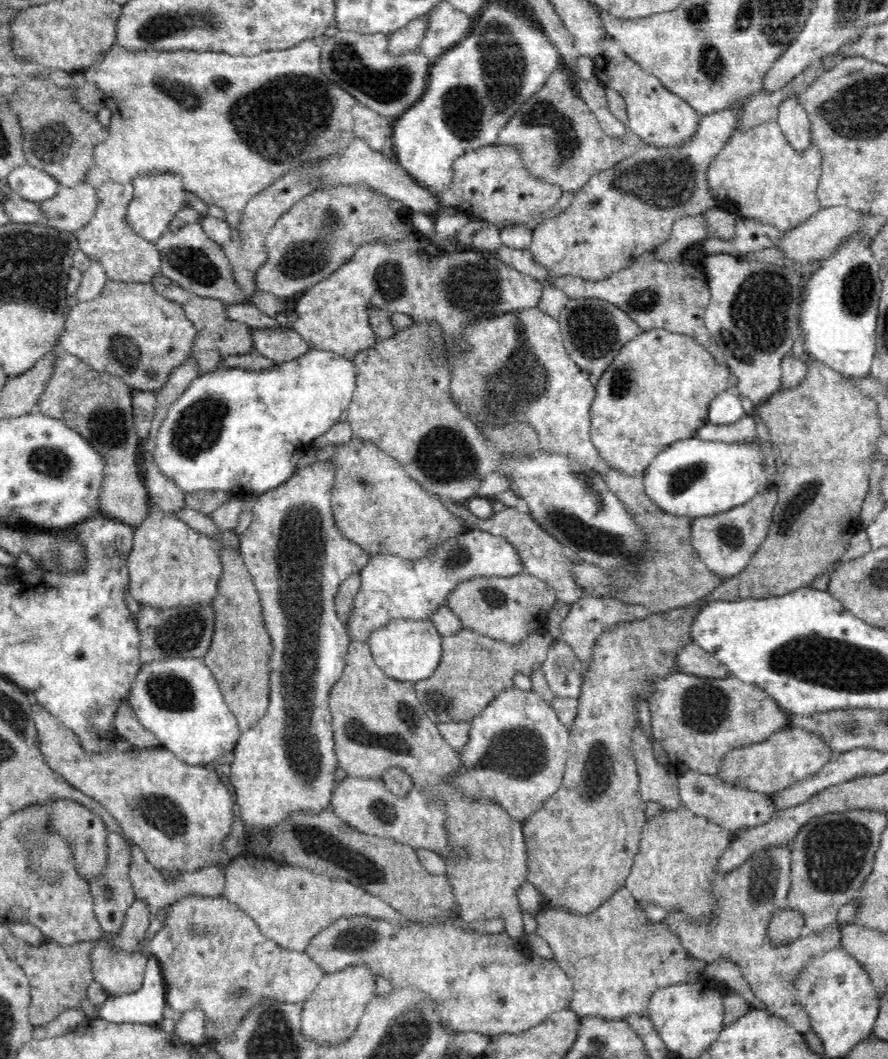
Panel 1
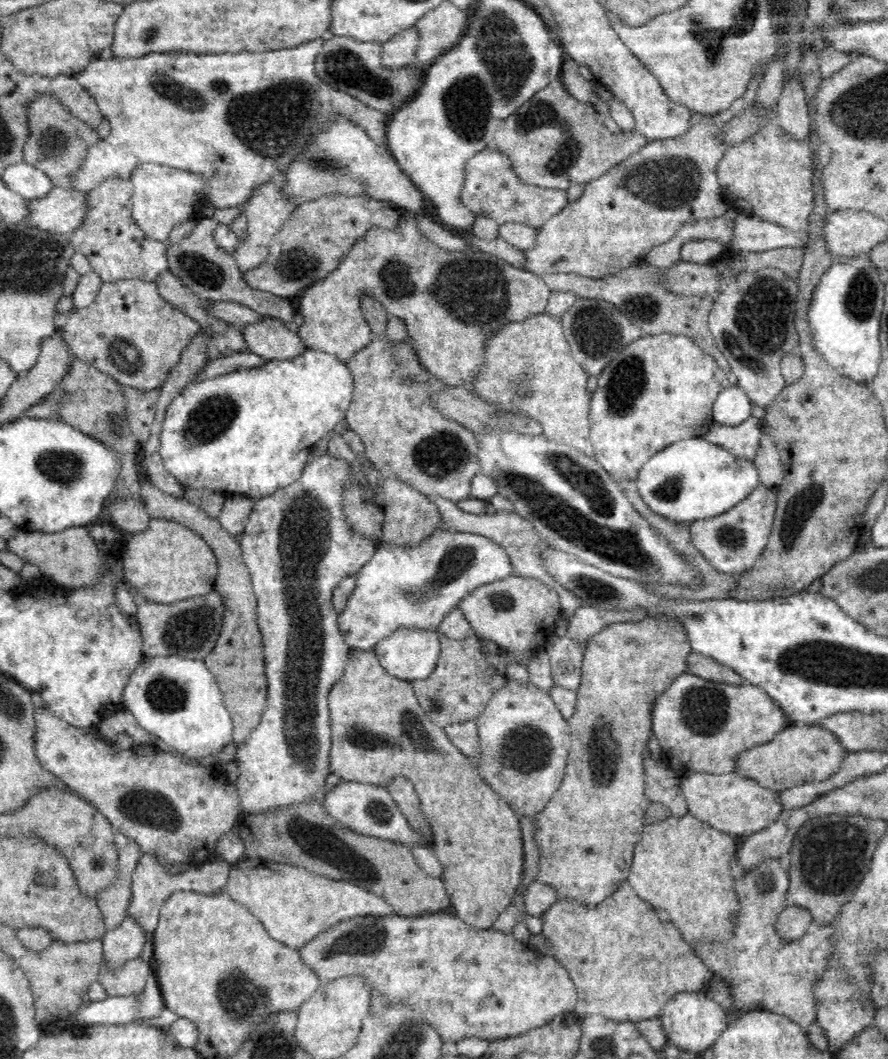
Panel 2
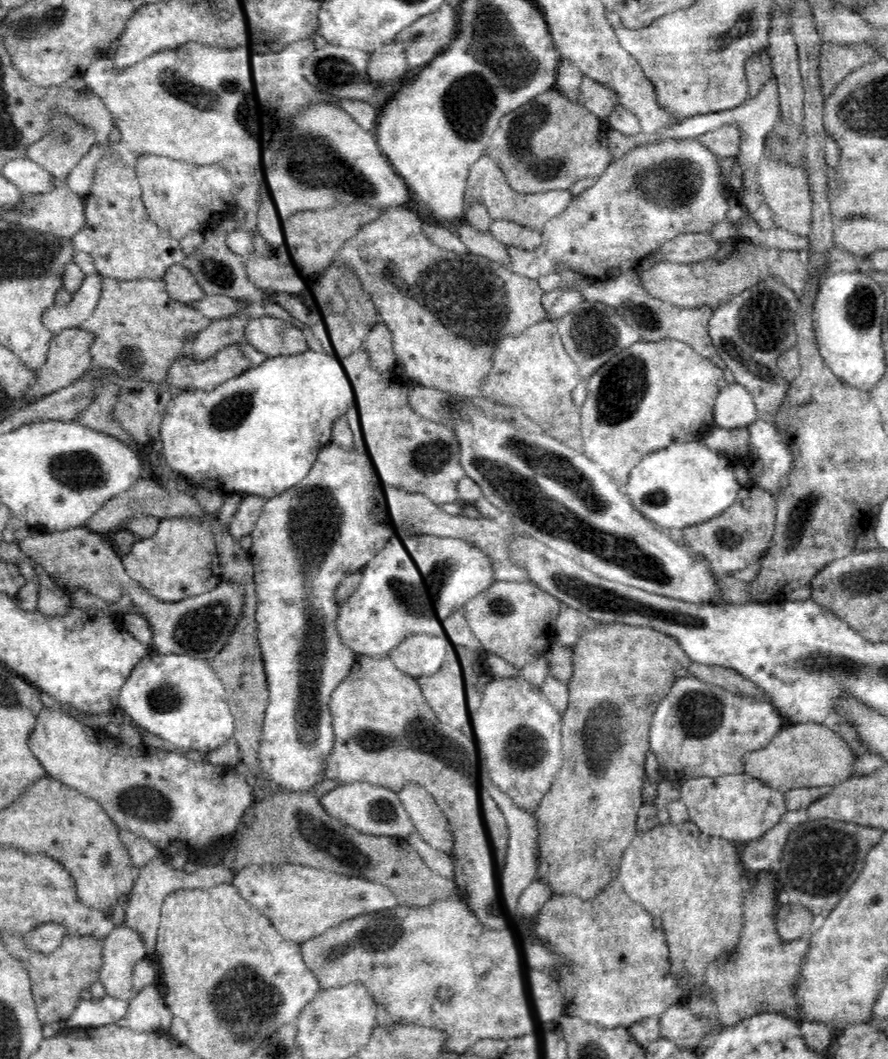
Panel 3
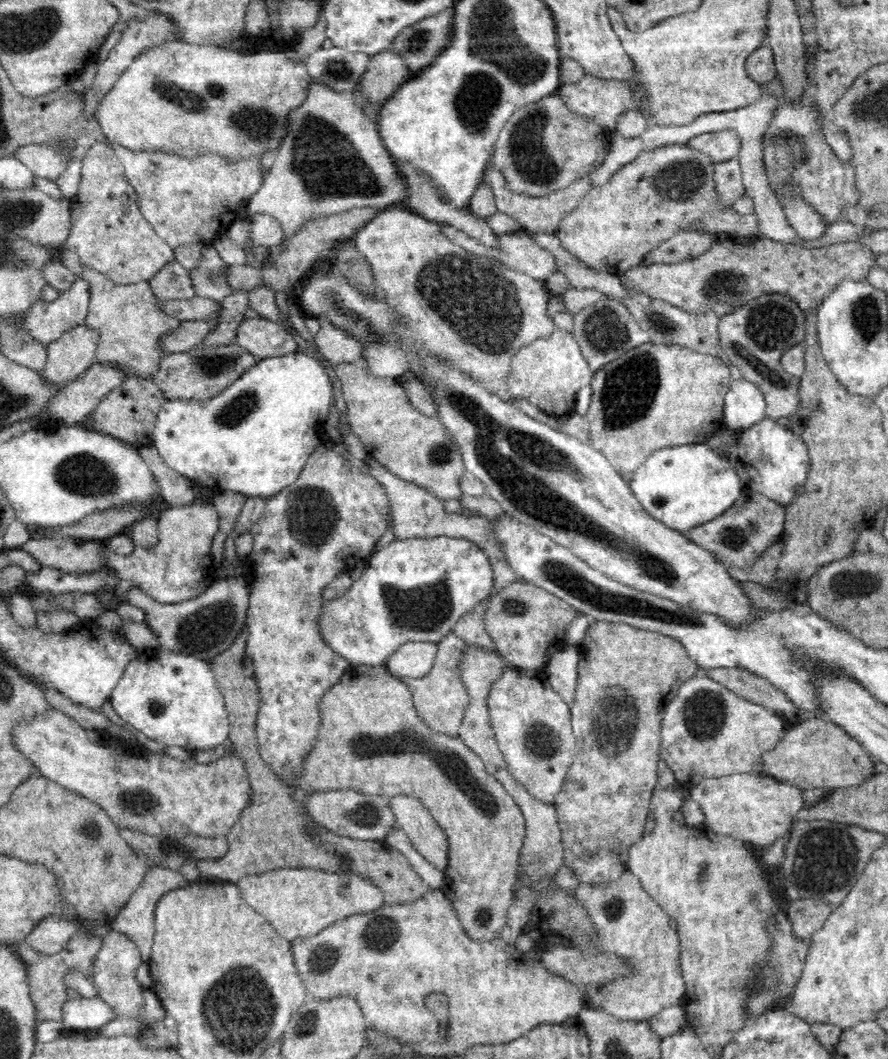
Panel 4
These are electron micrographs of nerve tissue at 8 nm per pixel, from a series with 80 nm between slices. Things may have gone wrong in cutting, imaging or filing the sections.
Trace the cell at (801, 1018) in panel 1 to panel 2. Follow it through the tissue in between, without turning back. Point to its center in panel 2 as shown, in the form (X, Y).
(766, 973)

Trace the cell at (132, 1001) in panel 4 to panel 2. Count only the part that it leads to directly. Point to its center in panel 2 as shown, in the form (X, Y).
(123, 944)

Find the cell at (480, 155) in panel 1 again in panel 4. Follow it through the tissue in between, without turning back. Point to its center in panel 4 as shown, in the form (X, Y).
(538, 215)

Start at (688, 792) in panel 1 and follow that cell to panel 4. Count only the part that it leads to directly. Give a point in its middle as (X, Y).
(755, 808)

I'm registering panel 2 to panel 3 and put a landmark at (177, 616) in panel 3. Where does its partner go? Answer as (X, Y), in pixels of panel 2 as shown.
(173, 617)

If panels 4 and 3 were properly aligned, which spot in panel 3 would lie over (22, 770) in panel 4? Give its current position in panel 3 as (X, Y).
(24, 769)

